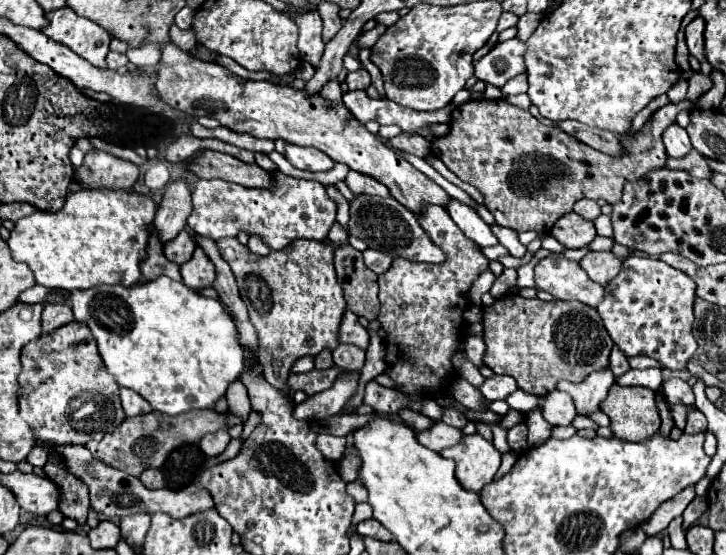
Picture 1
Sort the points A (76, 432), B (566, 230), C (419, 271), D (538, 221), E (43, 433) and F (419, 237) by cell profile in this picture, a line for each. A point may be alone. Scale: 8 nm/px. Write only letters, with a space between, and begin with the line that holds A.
A E
B
C
D
F

